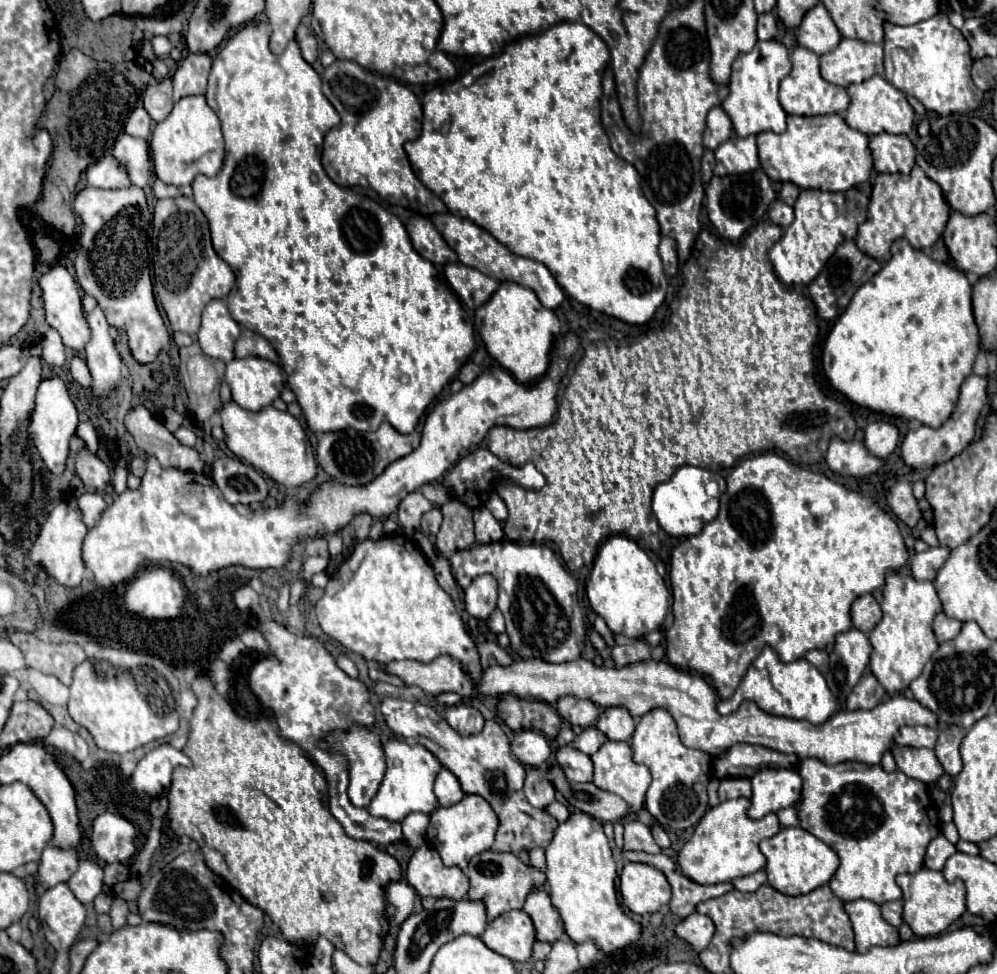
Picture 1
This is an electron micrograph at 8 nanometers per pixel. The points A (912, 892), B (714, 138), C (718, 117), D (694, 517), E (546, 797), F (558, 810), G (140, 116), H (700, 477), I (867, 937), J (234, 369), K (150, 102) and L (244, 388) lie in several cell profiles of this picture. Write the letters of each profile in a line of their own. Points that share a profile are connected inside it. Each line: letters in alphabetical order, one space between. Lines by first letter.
A
B C
D H
E
F
G
I
J L
K

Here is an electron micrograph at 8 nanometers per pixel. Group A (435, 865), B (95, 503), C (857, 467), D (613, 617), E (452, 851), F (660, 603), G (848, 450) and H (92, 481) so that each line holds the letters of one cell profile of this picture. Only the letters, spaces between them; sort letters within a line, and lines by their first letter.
A
B
C G
D F
E
H

